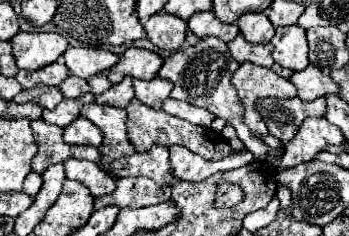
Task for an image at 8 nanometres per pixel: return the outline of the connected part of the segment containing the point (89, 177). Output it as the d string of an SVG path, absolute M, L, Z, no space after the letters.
M69 159L65 161L65 173L67 173L67 179L77 179L79 183L85 183L93 193L93 197L103 197L117 189L117 179L105 173L97 163L91 163L91 161Z

